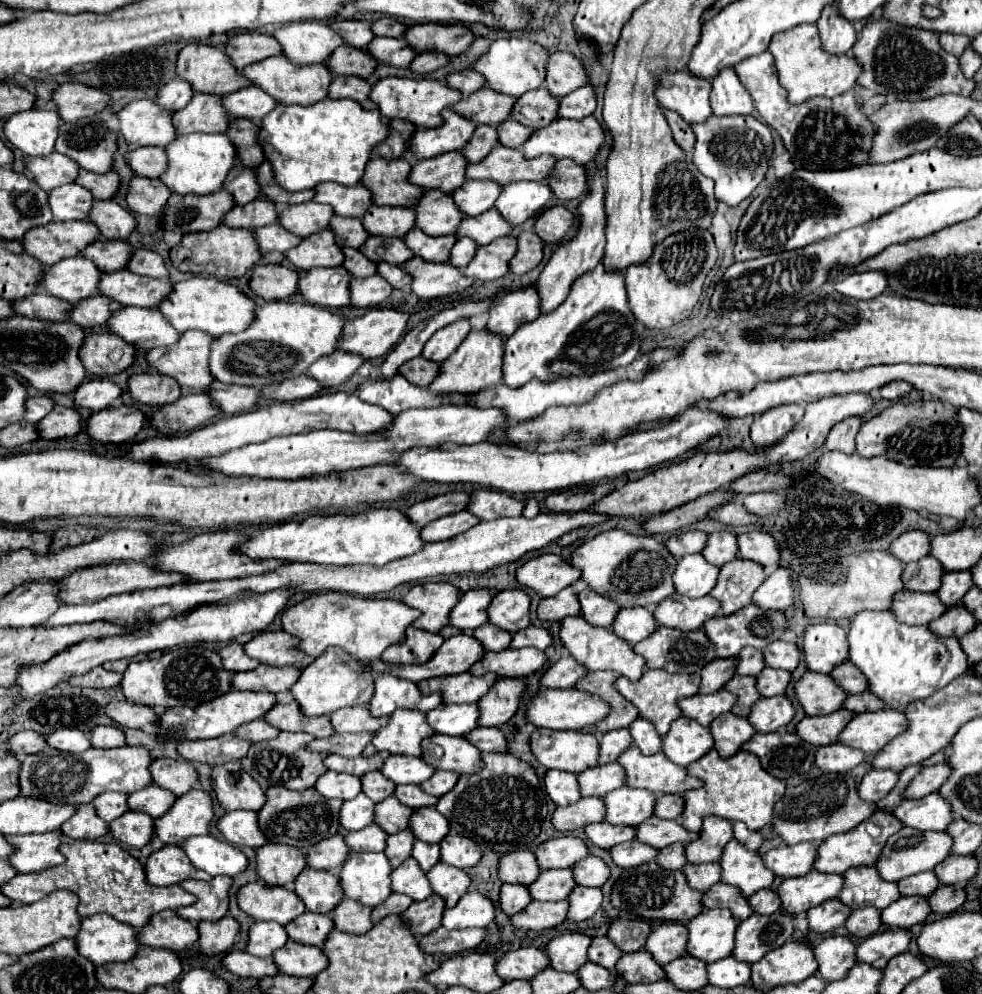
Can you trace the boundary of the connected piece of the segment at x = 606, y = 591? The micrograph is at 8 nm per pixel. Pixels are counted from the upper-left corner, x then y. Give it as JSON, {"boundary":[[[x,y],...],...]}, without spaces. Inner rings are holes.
{"boundary":[[[625,530],[603,532],[581,544],[569,560],[583,572],[583,580],[599,594],[611,598],[621,608],[655,606],[659,600],[675,594],[671,574],[675,572],[677,558],[667,552],[665,544],[653,536],[637,536]]]}

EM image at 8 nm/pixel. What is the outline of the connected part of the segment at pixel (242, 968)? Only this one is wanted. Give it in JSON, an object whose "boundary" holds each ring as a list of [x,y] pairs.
{"boundary":[[[231,950],[229,954],[225,954],[223,966],[229,972],[245,978],[265,978],[279,974],[279,968],[273,962],[273,958],[257,958],[251,956],[249,952],[239,952],[239,950]]]}

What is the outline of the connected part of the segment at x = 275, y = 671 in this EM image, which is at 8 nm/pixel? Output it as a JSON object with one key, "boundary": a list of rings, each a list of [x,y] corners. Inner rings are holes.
{"boundary":[[[261,664],[251,672],[237,672],[233,678],[233,688],[253,690],[253,692],[287,692],[291,684],[299,678],[301,668],[295,666],[267,666]]]}

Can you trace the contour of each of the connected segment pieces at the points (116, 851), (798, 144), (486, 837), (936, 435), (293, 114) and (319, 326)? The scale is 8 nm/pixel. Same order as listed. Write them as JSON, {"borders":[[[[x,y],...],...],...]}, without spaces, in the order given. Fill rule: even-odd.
{"borders":[[[[71,840],[61,846],[61,852],[67,856],[67,862],[61,866],[51,866],[37,874],[19,874],[11,882],[1,888],[1,894],[11,898],[13,902],[31,904],[55,890],[73,890],[79,898],[79,914],[83,918],[91,914],[111,914],[113,918],[131,924],[135,928],[143,928],[149,924],[151,916],[161,910],[177,910],[181,906],[189,906],[195,902],[195,896],[185,892],[181,886],[151,886],[145,878],[143,864],[133,858],[119,844],[103,844],[103,842],[79,842]]],[[[769,52],[739,62],[735,72],[751,94],[761,118],[781,136],[797,168],[839,170],[867,164],[867,152],[871,150],[871,136],[875,136],[875,128],[871,128],[867,114],[861,110],[855,90],[835,98],[811,98],[801,104],[789,104],[787,92],[777,80],[775,60]]],[[[483,754],[485,768],[479,774],[463,774],[457,786],[447,792],[435,806],[451,824],[451,832],[469,836],[477,840],[483,848],[493,848],[495,852],[527,850],[533,846],[533,838],[539,836],[543,820],[549,812],[549,798],[543,792],[543,784],[535,768],[513,754]],[[489,792],[501,792],[497,800],[487,800]]],[[[923,400],[923,404],[893,404],[881,414],[863,422],[857,434],[857,454],[885,456],[907,466],[929,464],[929,466],[953,466],[961,452],[963,428],[957,422],[955,410],[949,410],[939,400]]],[[[327,98],[311,106],[279,104],[273,112],[269,112],[261,120],[259,140],[265,148],[265,158],[273,164],[277,184],[289,192],[299,192],[299,190],[315,188],[321,182],[339,182],[345,186],[357,186],[365,174],[365,164],[371,158],[371,150],[383,140],[387,140],[389,132],[391,132],[389,120],[385,122],[385,116],[379,110],[363,110],[359,102],[347,98],[339,98],[339,100]]],[[[269,302],[257,308],[255,320],[245,332],[219,336],[215,340],[215,344],[211,346],[211,374],[223,384],[241,384],[255,388],[263,388],[263,384],[277,384],[279,380],[287,380],[289,376],[301,376],[315,360],[337,350],[337,342],[343,334],[343,324],[345,320],[341,316],[321,306],[301,302]]]]}

